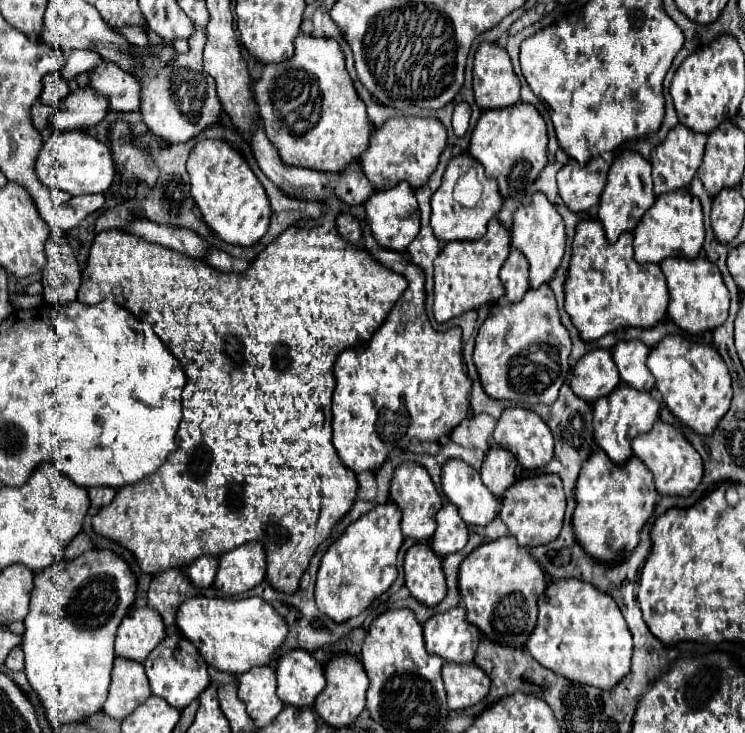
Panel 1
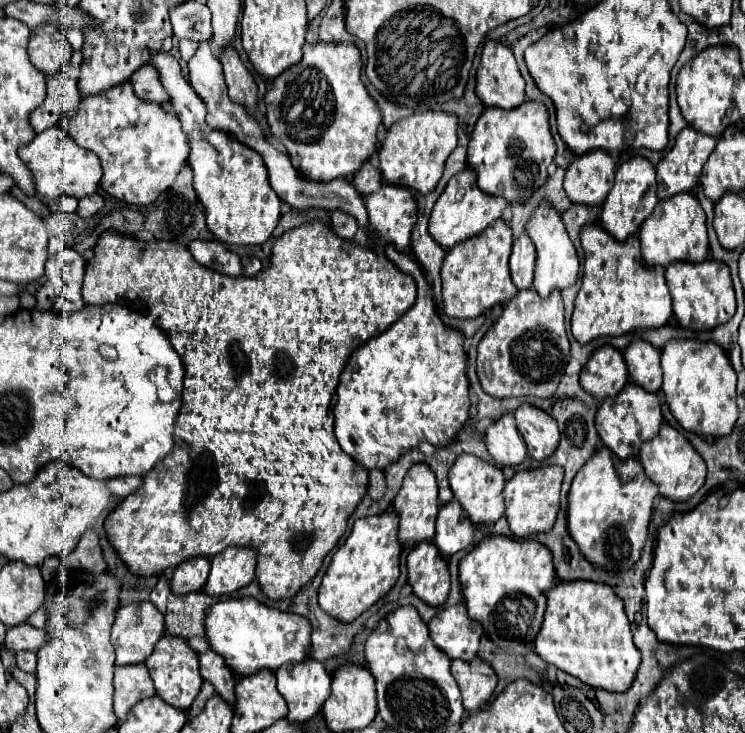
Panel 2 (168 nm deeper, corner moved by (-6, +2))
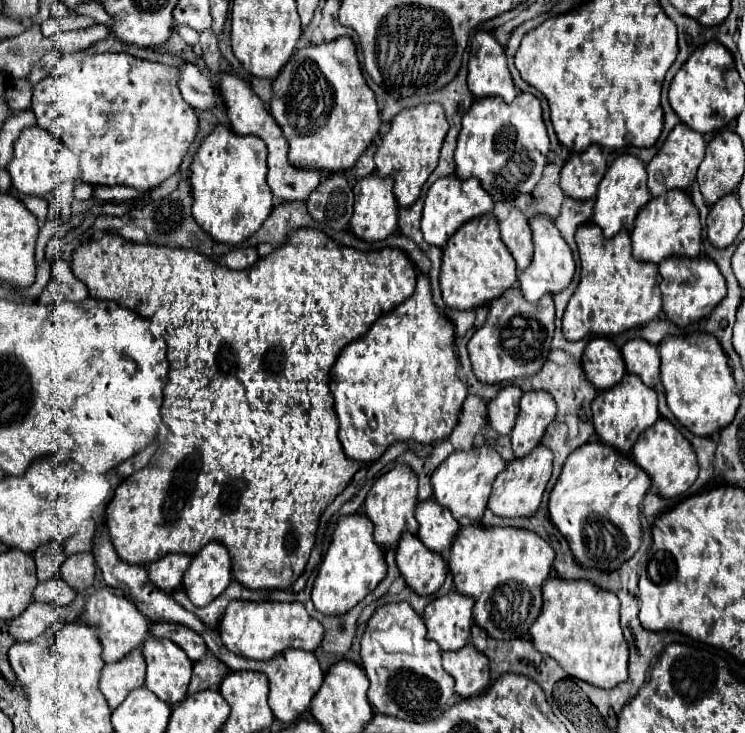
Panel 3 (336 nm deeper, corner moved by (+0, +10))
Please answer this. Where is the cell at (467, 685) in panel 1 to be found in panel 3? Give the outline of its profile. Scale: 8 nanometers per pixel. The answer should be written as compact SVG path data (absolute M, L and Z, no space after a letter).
M467 644L455 652L443 652L443 668L455 678L455 692L461 698L471 698L489 684L489 660L473 644Z

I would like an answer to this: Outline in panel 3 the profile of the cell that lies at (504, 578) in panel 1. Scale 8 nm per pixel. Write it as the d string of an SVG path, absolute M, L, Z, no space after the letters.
M461 528L449 554L453 584L463 596L475 600L473 618L491 638L527 638L531 624L541 612L541 584L555 560L553 548L535 532L523 528Z

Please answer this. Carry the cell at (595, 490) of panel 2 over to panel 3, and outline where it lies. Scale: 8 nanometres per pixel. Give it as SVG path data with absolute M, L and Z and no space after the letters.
M603 442L577 448L565 462L549 498L549 518L569 542L577 562L585 568L613 572L627 562L641 544L641 502L651 488L643 468Z

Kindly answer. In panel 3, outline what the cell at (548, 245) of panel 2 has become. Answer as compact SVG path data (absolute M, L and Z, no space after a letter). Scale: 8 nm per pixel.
M533 216L529 220L531 232L533 232L535 254L533 254L533 262L529 264L529 268L525 272L521 272L521 276L519 276L519 288L525 296L525 300L529 300L529 302L537 302L543 294L561 292L563 288L567 288L567 284L573 280L573 274L575 274L575 260L573 260L571 248L563 240L555 222L553 220L549 222L547 218L549 216Z

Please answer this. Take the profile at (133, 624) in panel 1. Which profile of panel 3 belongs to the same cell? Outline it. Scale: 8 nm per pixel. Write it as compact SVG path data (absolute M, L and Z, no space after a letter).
M107 588L95 592L89 598L89 602L85 604L85 612L81 614L79 620L87 622L91 626L99 626L99 638L101 638L101 644L103 644L103 660L105 662L121 660L131 650L139 648L149 634L149 622L139 612L139 608L127 596L119 596L119 594L115 594Z

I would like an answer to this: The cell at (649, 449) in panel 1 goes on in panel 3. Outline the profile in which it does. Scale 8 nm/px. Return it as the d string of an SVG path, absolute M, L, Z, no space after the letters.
M659 418L657 424L653 424L653 428L641 434L641 440L637 440L637 444L633 446L633 460L637 460L641 468L645 468L645 472L651 476L653 488L663 498L673 498L673 496L683 494L697 480L697 474L699 474L697 456L691 444L665 418Z

